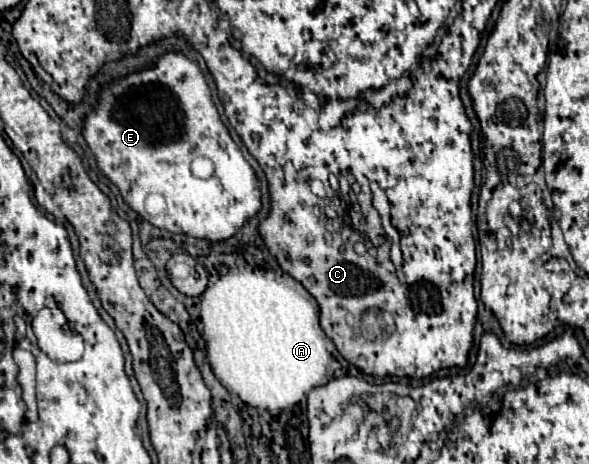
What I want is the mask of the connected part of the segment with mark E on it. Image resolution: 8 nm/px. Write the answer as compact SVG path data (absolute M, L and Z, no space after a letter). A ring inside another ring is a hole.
M170 51L156 59L148 69L132 71L100 85L96 105L84 117L84 141L92 149L102 175L120 189L124 203L148 223L170 233L226 241L262 209L258 175L222 123L198 63L180 51ZM178 125L182 125L182 137L164 141L164 137L178 133ZM196 157L212 159L214 175L210 179L192 175L190 163ZM148 195L164 197L166 209L160 215L146 211Z

